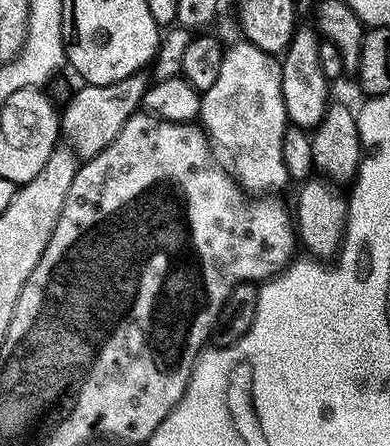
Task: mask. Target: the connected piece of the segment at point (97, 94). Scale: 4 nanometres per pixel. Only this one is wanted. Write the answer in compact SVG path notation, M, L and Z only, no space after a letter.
M143 72L127 76L118 83L90 85L83 84L71 97L68 107L61 112L62 139L65 146L72 150L77 158L88 160L98 155L114 141L119 131L143 104L144 95L150 86Z

